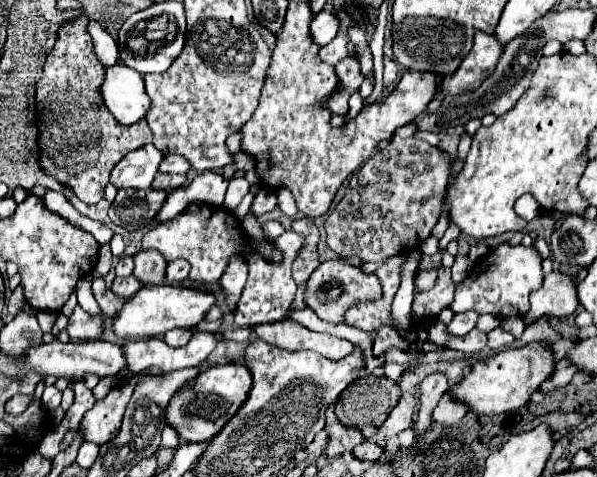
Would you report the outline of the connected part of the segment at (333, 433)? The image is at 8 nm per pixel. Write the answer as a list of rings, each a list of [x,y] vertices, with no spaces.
[[[333,407],[327,409],[327,427],[329,427],[329,443],[327,443],[325,453],[329,459],[335,459],[337,455],[345,451],[353,451],[353,447],[365,439],[359,429],[341,425],[333,413]]]

